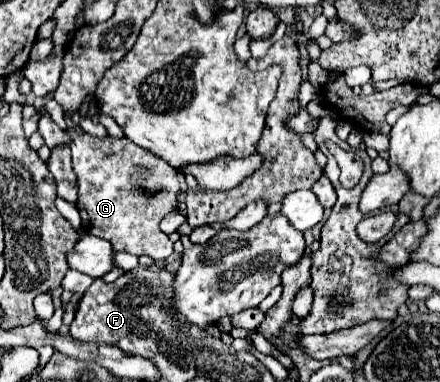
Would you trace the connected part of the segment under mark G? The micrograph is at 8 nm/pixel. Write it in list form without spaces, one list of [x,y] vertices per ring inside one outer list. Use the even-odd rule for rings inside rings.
[[[80,134],[70,142],[70,150],[72,150],[72,170],[78,178],[78,202],[76,202],[76,206],[78,206],[78,212],[82,218],[82,230],[86,234],[108,240],[114,246],[114,250],[118,250],[118,252],[128,252],[134,256],[148,254],[154,260],[166,260],[172,254],[172,240],[166,234],[162,234],[162,230],[158,228],[158,222],[172,208],[178,206],[176,196],[180,192],[180,182],[178,182],[178,174],[174,172],[174,168],[170,168],[164,160],[152,156],[144,148],[136,146],[128,138],[100,140],[100,138],[94,138],[90,134]],[[132,158],[150,158],[150,170],[152,170],[150,180],[144,180],[134,172]]]

